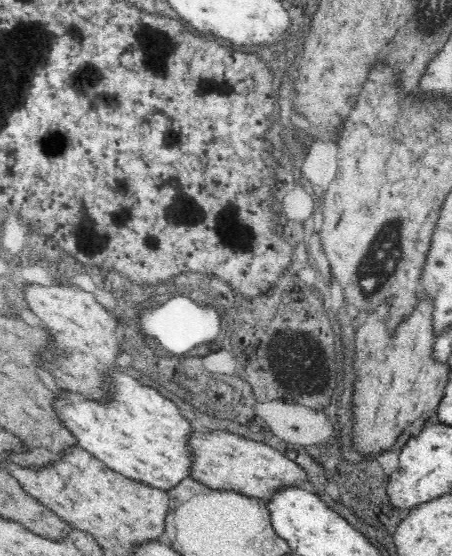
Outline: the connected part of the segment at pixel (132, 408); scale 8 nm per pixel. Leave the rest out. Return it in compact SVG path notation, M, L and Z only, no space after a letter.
M116 370L112 374L110 386L116 390L116 398L112 404L96 404L94 400L86 400L82 404L78 404L78 402L68 400L68 396L62 390L64 398L56 402L56 412L60 412L60 418L64 420L68 430L78 438L80 446L84 450L88 450L90 454L94 454L100 462L104 462L106 468L112 468L112 470L120 472L122 476L126 476L134 482L148 484L150 488L156 488L156 490L170 492L180 482L192 478L194 462L196 462L194 452L192 452L194 428L180 414L178 406L174 402L170 402L168 398L164 398L162 394L158 394L156 390L138 384L124 370Z

